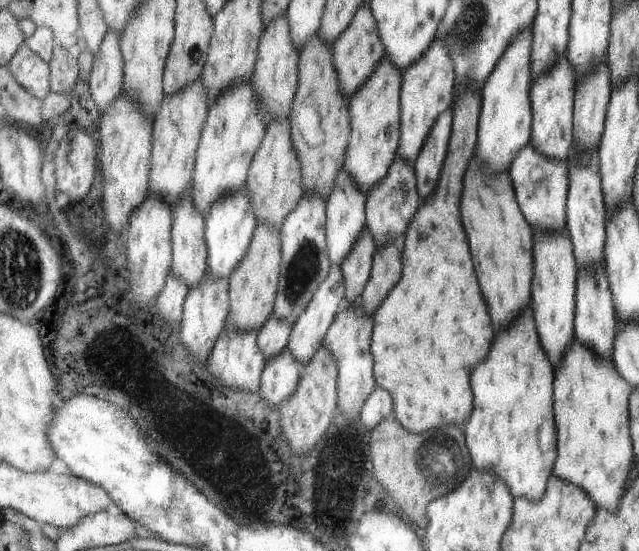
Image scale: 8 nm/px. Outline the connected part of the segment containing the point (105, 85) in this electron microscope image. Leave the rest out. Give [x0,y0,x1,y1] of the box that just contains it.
[88,29,124,119]

